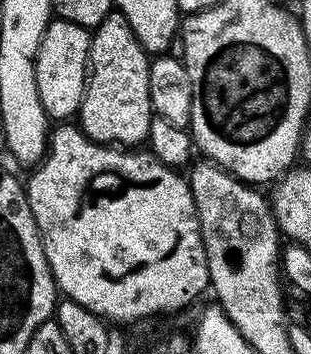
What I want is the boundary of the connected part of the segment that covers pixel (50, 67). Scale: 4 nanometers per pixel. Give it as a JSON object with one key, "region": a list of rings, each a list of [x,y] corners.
{"region":[[[59,19],[49,21],[42,35],[42,43],[38,47],[36,56],[38,99],[42,99],[42,107],[48,112],[49,118],[57,122],[67,122],[80,112],[80,104],[84,98],[84,86],[90,72],[88,68],[89,44],[89,30],[84,29],[78,23]]]}

